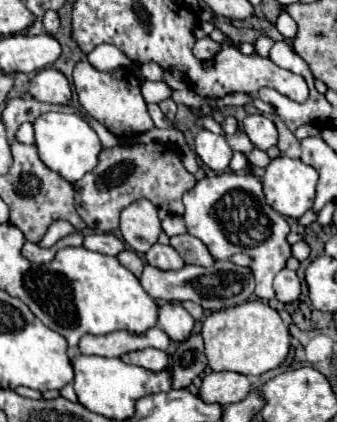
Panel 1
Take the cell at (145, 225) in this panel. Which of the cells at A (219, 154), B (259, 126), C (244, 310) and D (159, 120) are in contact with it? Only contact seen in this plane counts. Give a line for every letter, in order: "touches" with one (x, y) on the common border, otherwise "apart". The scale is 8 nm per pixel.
A: apart
B: apart
C: apart
D: apart

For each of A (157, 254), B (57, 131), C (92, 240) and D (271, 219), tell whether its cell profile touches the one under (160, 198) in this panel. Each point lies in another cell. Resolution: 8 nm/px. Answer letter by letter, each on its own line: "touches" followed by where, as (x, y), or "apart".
A: apart
B: touches (91, 170)
C: touches (100, 232)
D: touches (183, 196)

